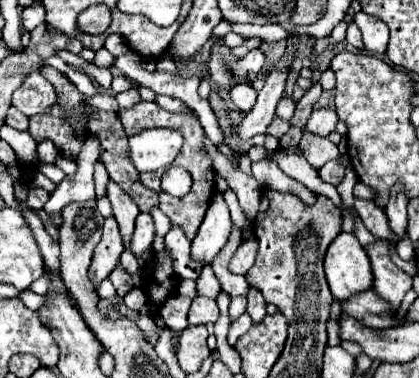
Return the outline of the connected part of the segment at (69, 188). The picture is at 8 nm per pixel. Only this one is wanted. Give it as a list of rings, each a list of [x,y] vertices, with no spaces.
[[[95,137],[83,145],[81,155],[77,157],[77,173],[67,175],[61,185],[51,193],[45,207],[47,211],[61,211],[67,203],[71,203],[71,199],[95,199],[93,167],[99,157],[97,151],[99,143]]]

